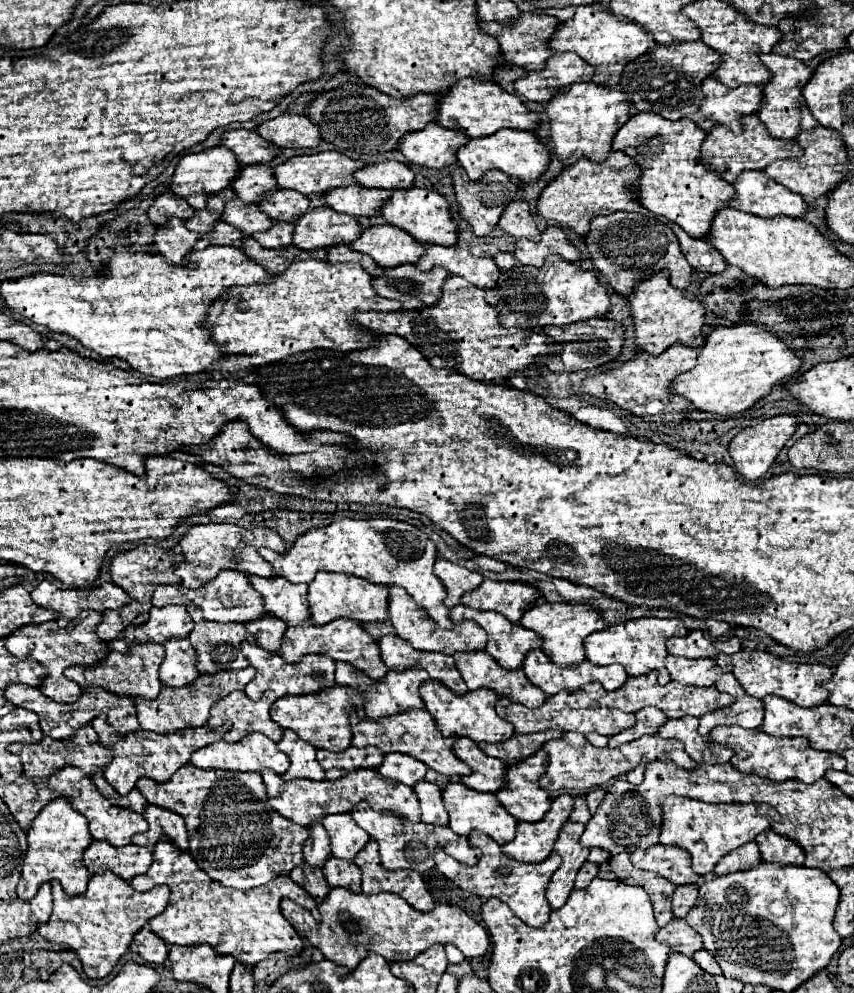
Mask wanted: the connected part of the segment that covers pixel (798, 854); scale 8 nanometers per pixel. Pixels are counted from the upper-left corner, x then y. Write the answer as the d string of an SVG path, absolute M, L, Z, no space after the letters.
M773 828L761 832L755 842L759 844L761 860L779 862L779 864L803 864L805 850L795 844L795 840L787 840L787 836L779 836Z

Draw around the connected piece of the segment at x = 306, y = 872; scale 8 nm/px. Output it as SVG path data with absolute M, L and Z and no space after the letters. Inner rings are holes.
M303 864L299 868L293 868L293 872L289 874L301 888L305 888L311 896L315 896L317 902L321 902L327 892L329 892L329 884L321 872L321 868L311 868L309 864Z

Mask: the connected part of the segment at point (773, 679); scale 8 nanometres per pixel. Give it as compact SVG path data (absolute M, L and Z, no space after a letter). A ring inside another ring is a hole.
M741 650L731 656L731 664L733 664L735 678L739 680L743 690L753 698L777 694L777 696L791 700L805 708L827 702L827 690L823 686L823 682L831 678L831 670L827 666L789 662L785 658L779 658L771 652L761 652L761 650Z

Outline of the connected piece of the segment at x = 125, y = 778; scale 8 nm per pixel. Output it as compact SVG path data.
M97 716L91 726L95 728L99 742L105 746L115 748L115 756L111 764L103 770L105 780L119 792L119 794L129 794L135 788L135 780L141 776L149 776L157 782L167 782L183 764L189 762L191 752L197 748L203 748L223 736L223 728L209 728L209 726L199 726L199 728L183 728L183 732L173 732L171 736L155 736L153 732L131 732L131 736L119 736L111 724L107 724L105 716Z

